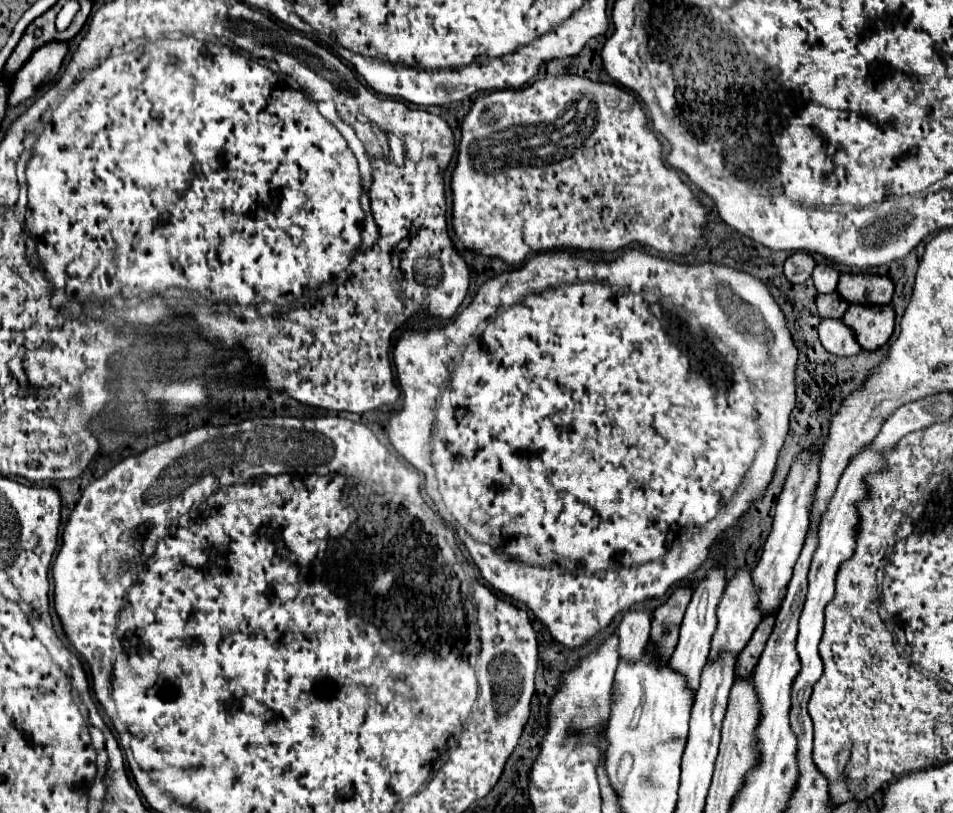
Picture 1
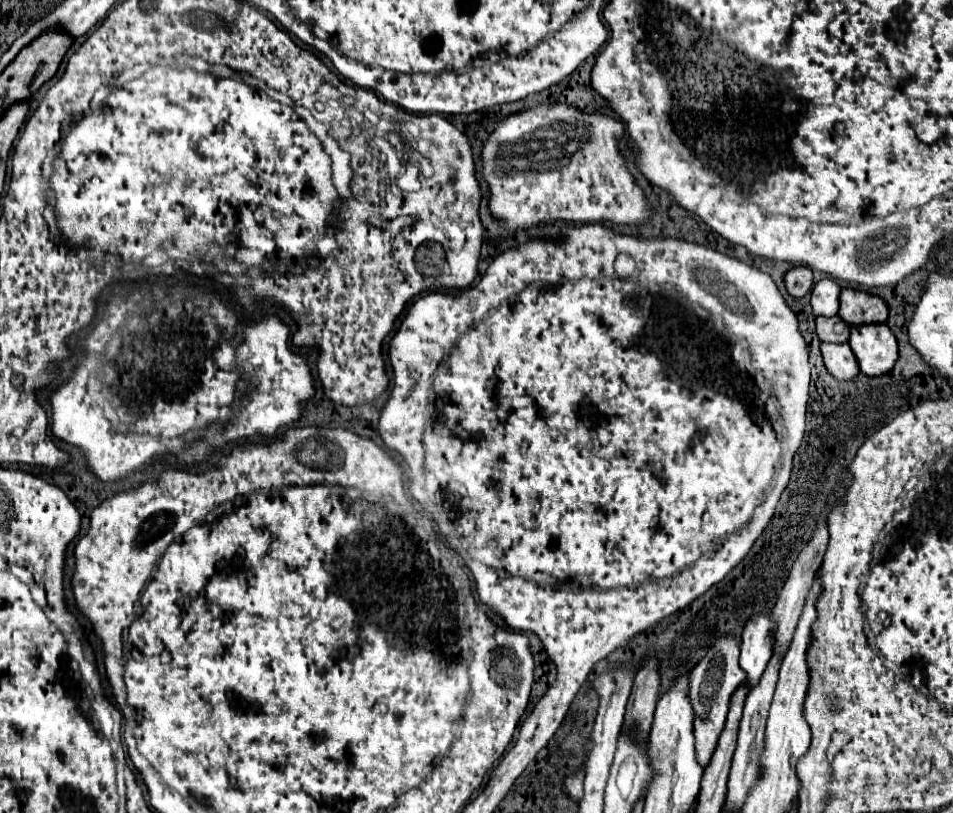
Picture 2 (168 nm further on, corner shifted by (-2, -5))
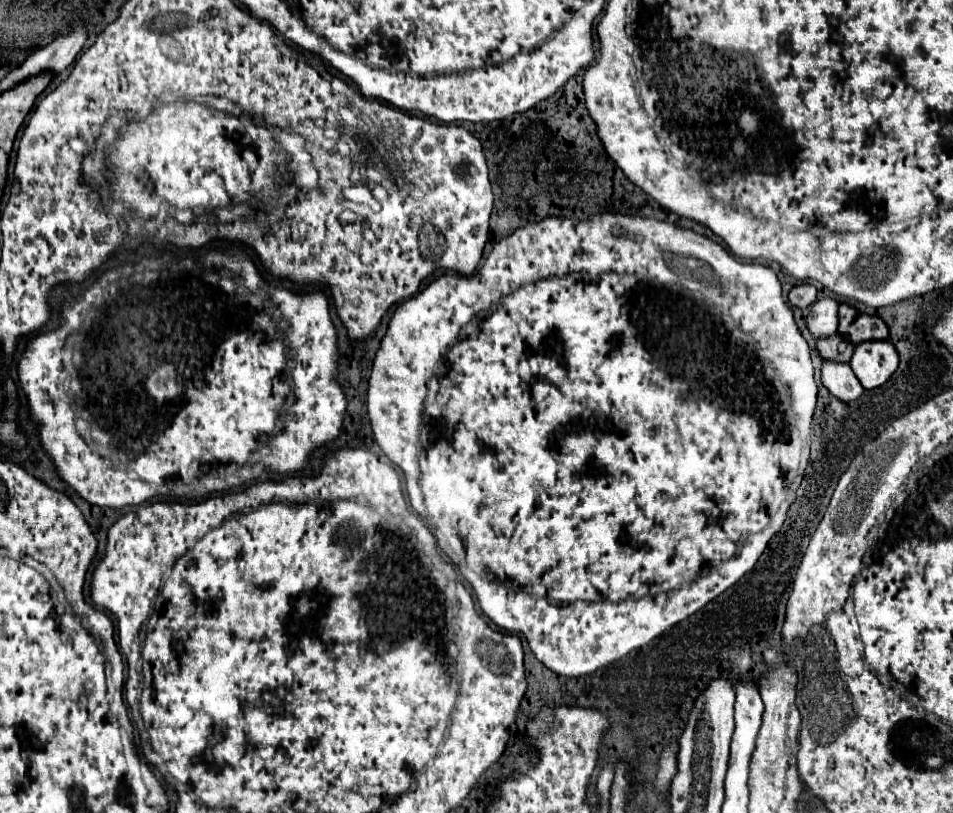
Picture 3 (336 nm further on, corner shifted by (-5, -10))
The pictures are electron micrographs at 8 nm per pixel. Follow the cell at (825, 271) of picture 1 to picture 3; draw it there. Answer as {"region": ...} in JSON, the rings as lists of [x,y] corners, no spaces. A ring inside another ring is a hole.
{"region":[[[822,298],[816,300],[814,306],[810,308],[810,314],[806,318],[806,326],[810,334],[818,338],[830,338],[836,334],[838,328],[838,302],[832,298]]]}

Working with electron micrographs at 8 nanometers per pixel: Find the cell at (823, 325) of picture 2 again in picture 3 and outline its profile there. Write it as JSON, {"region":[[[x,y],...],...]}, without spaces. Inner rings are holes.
{"region":[[[834,334],[834,338],[818,340],[816,346],[822,360],[828,360],[828,362],[850,362],[850,356],[854,352],[854,346],[846,342],[846,338],[842,338],[840,334]]]}

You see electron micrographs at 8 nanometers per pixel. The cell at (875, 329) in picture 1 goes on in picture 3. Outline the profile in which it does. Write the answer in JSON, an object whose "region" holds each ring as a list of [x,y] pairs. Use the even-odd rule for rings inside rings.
{"region":[[[864,342],[854,350],[850,368],[866,390],[882,386],[898,368],[898,352],[886,342]]]}

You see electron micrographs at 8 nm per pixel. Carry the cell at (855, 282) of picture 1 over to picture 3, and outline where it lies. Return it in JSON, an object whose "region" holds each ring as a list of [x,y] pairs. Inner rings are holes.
{"region":[[[842,304],[838,334],[858,346],[870,340],[888,340],[888,326],[878,316],[866,316],[856,312],[852,306]]]}

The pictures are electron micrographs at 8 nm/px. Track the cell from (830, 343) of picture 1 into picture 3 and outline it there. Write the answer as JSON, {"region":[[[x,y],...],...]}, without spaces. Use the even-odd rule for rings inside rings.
{"region":[[[824,362],[822,364],[822,384],[828,388],[832,396],[836,396],[842,402],[852,402],[862,396],[864,388],[850,370],[848,364],[836,364],[836,362]]]}

